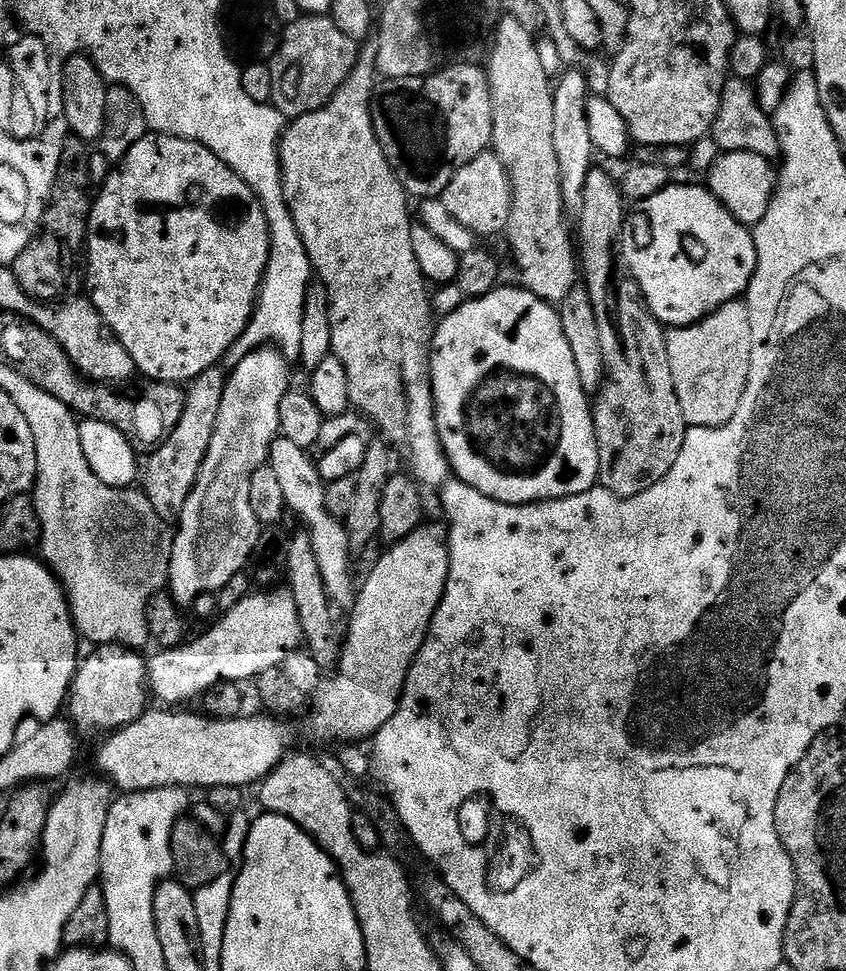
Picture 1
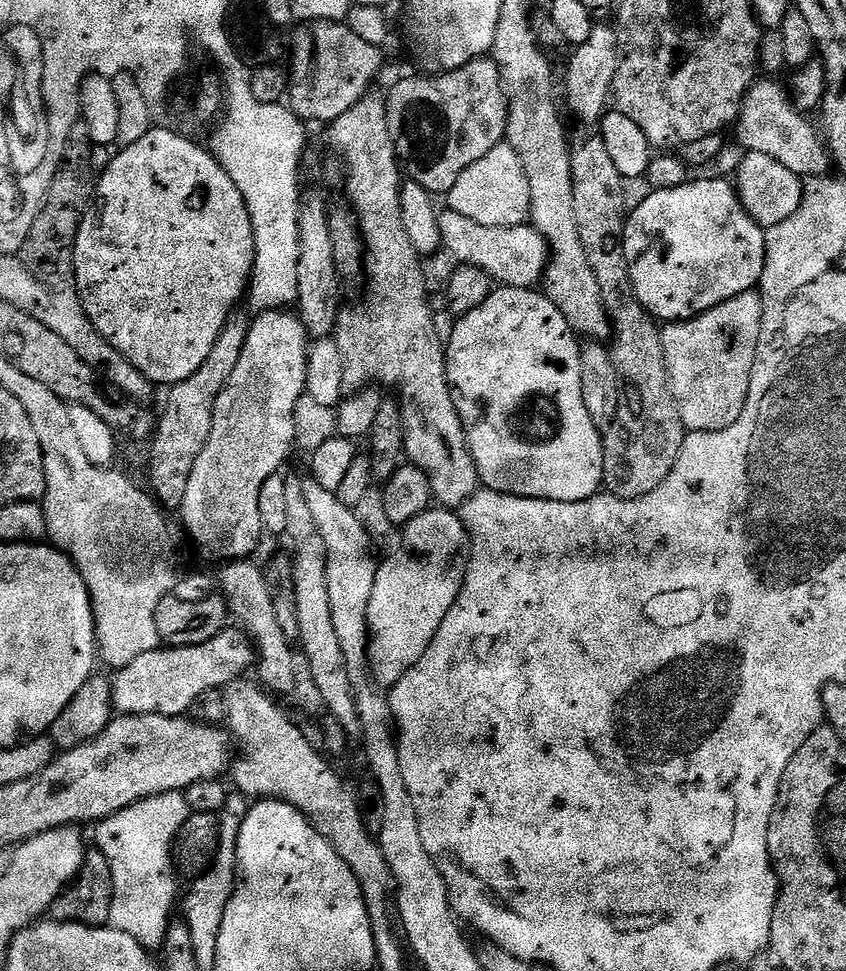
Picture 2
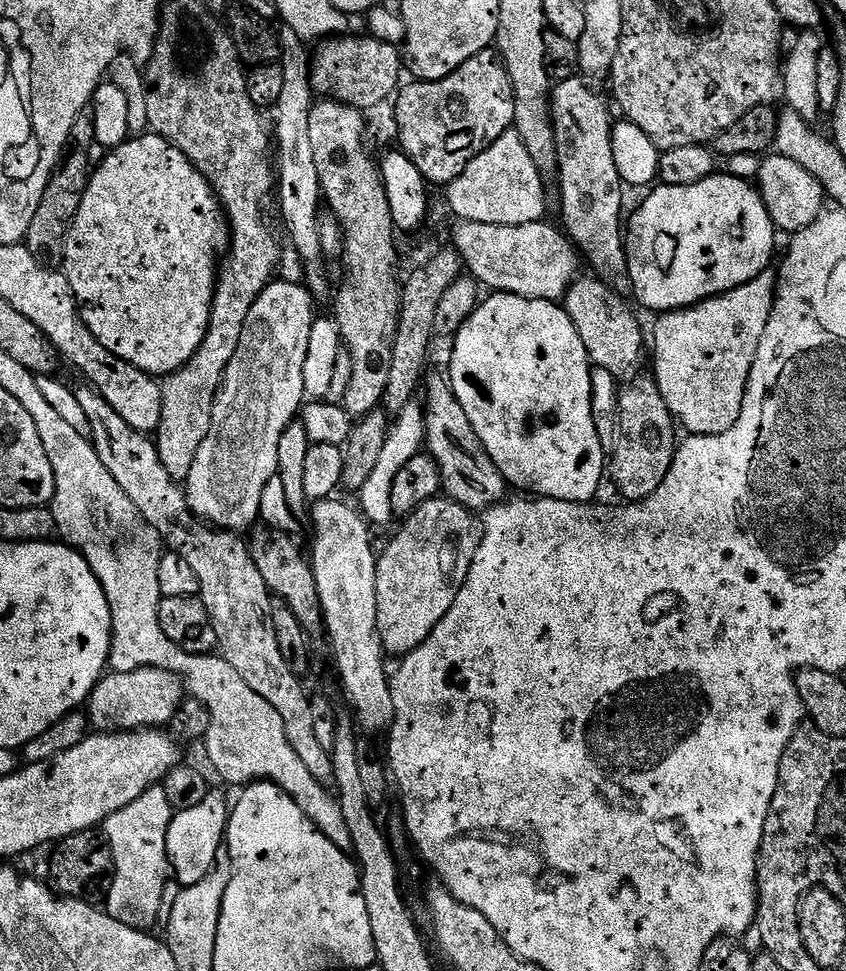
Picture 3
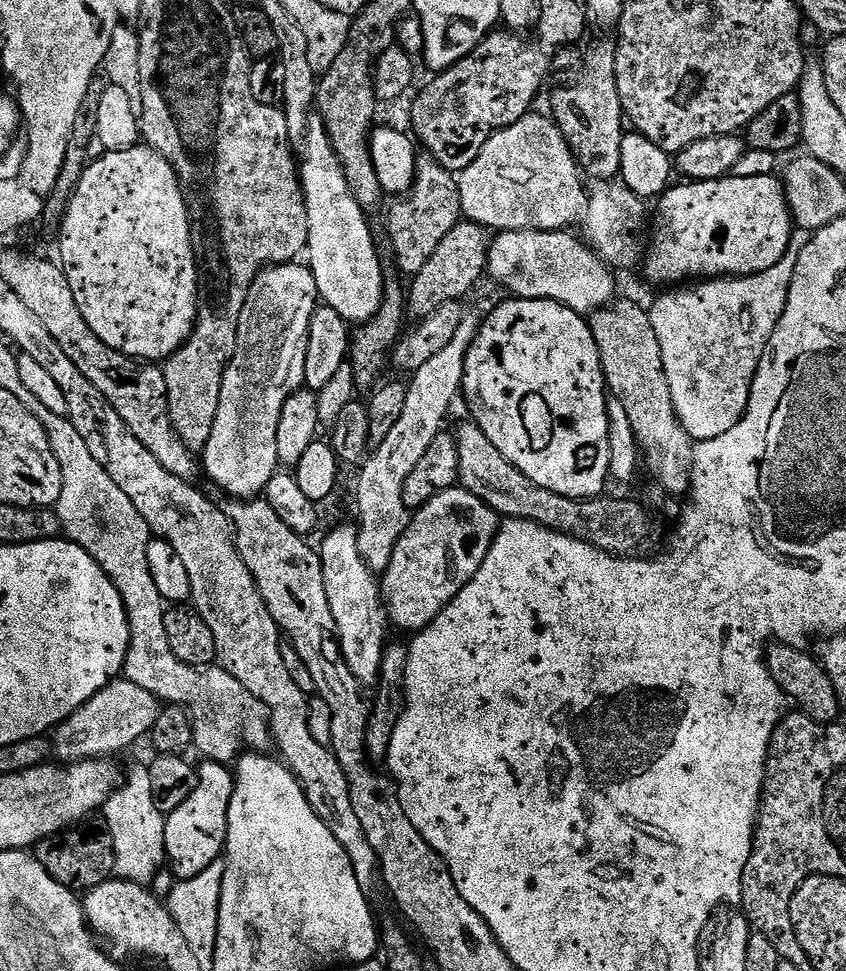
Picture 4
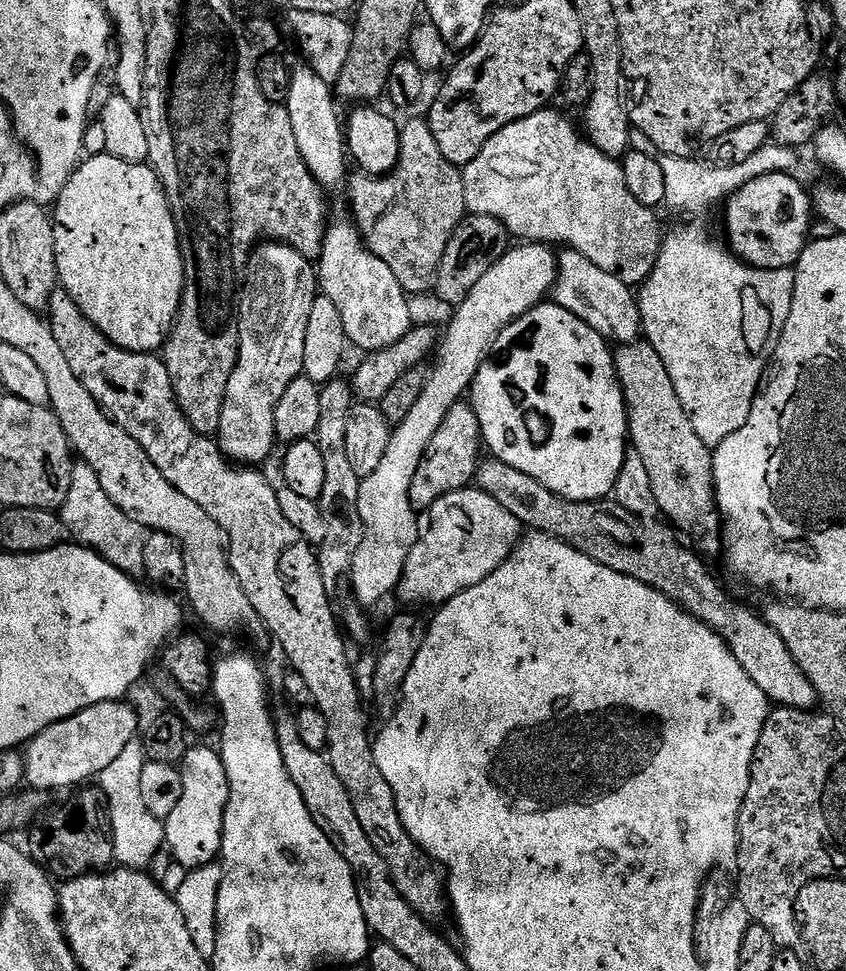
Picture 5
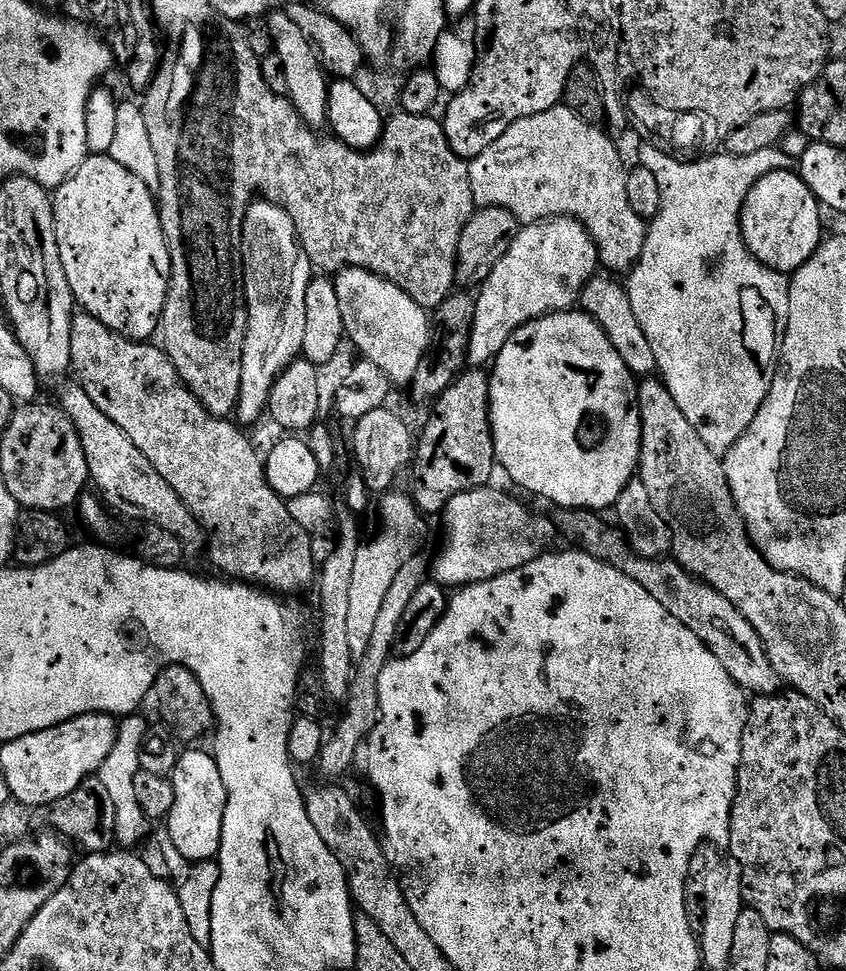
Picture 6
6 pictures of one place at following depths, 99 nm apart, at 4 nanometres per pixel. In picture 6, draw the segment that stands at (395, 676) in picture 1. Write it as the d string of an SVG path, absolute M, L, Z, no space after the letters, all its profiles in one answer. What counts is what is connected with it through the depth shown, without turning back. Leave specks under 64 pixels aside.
M493 486L451 496L442 509L444 545L430 564L430 576L448 590L459 590L518 570L538 554L532 516L512 496Z

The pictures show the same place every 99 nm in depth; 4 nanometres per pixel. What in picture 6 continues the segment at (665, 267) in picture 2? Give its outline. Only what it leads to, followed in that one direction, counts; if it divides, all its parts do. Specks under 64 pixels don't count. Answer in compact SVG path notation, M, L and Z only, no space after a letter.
M795 171L766 174L746 194L740 210L740 233L744 236L744 245L759 264L776 272L794 273L822 243L820 212L820 201Z

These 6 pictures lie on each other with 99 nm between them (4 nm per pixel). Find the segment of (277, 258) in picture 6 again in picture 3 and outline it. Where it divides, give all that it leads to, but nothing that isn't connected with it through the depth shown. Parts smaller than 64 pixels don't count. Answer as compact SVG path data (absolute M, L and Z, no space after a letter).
M279 280L265 286L254 306L250 306L250 314L246 314L242 342L238 342L238 350L234 358L230 358L230 366L214 402L210 434L206 434L206 442L198 446L198 458L194 458L194 466L186 481L186 495L192 513L208 521L213 528L237 534L243 533L243 528L251 529L260 520L262 490L266 490L266 482L278 474L278 438L282 438L286 426L297 419L306 400L302 366L306 366L306 350L310 346L314 297L303 283Z

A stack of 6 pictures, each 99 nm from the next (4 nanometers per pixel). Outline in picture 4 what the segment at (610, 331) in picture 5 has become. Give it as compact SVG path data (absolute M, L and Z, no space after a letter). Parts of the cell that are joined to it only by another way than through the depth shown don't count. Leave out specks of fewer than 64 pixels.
M568 230L501 232L488 245L487 275L521 300L553 300L581 314L599 312L617 295L613 273L579 235L572 235Z

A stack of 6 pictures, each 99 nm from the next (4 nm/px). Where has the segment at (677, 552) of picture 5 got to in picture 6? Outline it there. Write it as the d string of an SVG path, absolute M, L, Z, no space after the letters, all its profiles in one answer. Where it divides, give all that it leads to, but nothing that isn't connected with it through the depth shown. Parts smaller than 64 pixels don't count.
M562 508L555 514L556 528L572 543L569 545L590 554L595 560L604 560L634 578L634 582L638 582L638 586L642 586L642 590L646 590L646 594L650 594L654 602L666 606L671 616L678 618L682 626L686 626L698 636L710 650L710 654L714 654L714 658L718 658L718 662L726 666L726 674L730 674L730 678L734 678L734 682L739 688L743 688L745 693L771 696L781 691L781 678L774 666L770 666L770 660L754 626L750 626L750 622L746 622L746 618L742 618L739 610L726 598L722 598L722 594L718 594L703 580L685 572L684 568L671 558L646 560L636 555L630 550L625 537L615 527L608 528L607 522L599 520L595 511Z

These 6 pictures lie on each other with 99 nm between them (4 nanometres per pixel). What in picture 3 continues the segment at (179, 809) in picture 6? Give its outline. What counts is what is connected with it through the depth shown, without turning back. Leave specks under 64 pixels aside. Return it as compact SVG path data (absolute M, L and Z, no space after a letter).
M216 790L209 791L198 806L182 809L173 815L164 845L168 851L171 875L184 888L193 888L195 884L202 882L202 878L206 878L206 874L212 872L218 854L226 844L229 815L230 800Z

